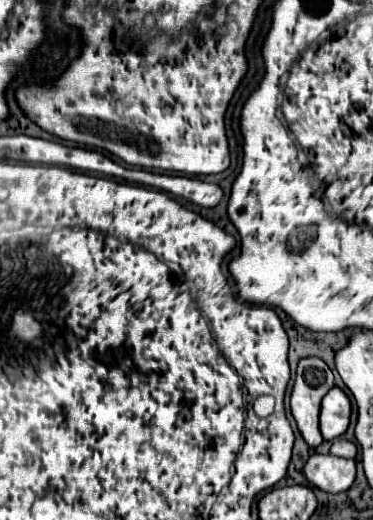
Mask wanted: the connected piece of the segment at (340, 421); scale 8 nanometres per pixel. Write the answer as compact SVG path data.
M333 388L325 394L321 402L321 414L319 414L319 428L325 440L333 440L341 436L349 426L351 416L351 402L347 394L341 388Z

